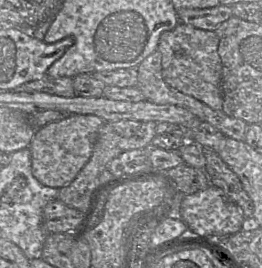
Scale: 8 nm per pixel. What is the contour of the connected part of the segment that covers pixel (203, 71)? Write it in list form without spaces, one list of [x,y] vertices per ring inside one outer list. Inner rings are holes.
[[[179,22],[174,29],[161,34],[157,50],[162,56],[162,76],[169,86],[194,97],[215,111],[222,111],[222,62],[218,45],[219,38],[215,31]]]

